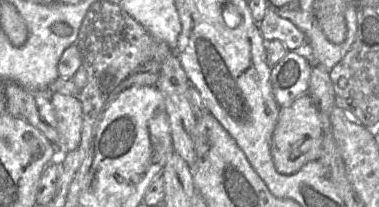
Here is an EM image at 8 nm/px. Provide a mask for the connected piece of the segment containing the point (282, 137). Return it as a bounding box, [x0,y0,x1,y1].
[270,93,321,175]

